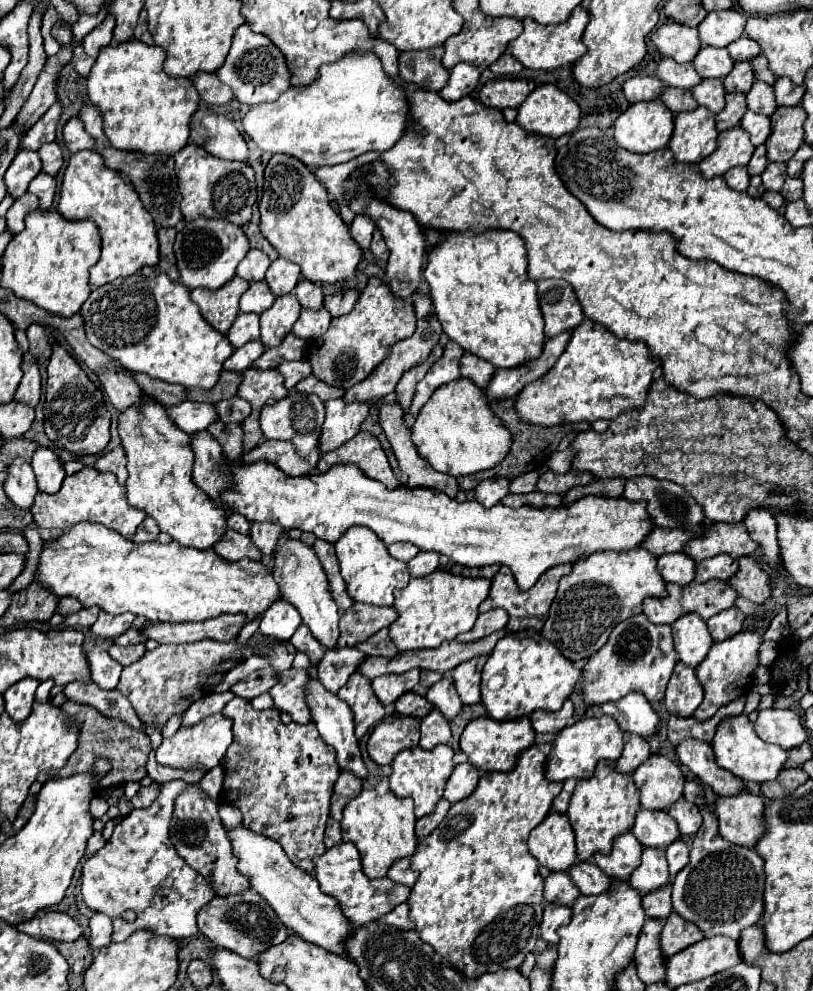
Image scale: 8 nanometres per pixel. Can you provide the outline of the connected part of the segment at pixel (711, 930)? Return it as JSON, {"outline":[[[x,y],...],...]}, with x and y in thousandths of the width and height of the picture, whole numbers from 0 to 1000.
{"outline":[[[849,787],[841,793],[841,805],[844,807],[854,807],[861,813],[861,821],[866,825],[866,831],[861,834],[861,838],[854,842],[851,848],[851,856],[849,856],[849,872],[834,880],[834,884],[829,886],[827,892],[827,912],[829,912],[829,920],[834,920],[839,926],[854,930],[868,947],[873,945],[895,945],[908,949],[913,936],[932,932],[932,928],[937,926],[937,918],[940,918],[940,870],[932,864],[930,858],[920,858],[913,854],[905,854],[900,850],[893,850],[886,842],[883,842],[883,825],[876,817],[868,817],[868,807],[866,807],[866,793],[859,787]]]}

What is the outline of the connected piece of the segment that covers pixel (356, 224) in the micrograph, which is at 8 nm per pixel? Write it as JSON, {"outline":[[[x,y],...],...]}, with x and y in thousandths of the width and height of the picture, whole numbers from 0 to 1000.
{"outline":[[[443,216],[443,218],[435,220],[435,224],[433,224],[433,228],[431,228],[431,238],[435,240],[435,244],[438,244],[445,252],[450,252],[450,250],[455,248],[455,244],[458,244],[458,234],[460,234],[460,230],[462,230],[462,226],[458,224],[458,220]]]}

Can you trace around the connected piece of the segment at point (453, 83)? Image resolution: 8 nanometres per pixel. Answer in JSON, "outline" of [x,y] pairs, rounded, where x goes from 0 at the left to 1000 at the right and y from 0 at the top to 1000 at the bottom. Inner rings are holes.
{"outline":[[[566,63],[554,71],[551,85],[539,93],[549,103],[576,97],[590,85],[590,71],[578,63]]]}

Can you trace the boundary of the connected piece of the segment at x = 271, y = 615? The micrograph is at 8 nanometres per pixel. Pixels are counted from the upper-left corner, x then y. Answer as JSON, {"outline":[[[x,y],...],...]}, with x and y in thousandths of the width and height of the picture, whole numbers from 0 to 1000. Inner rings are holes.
{"outline":[[[342,605],[327,616],[327,620],[320,628],[320,638],[325,642],[339,644],[344,648],[354,648],[369,630],[371,630],[371,626],[369,626],[367,616],[357,607]]]}

